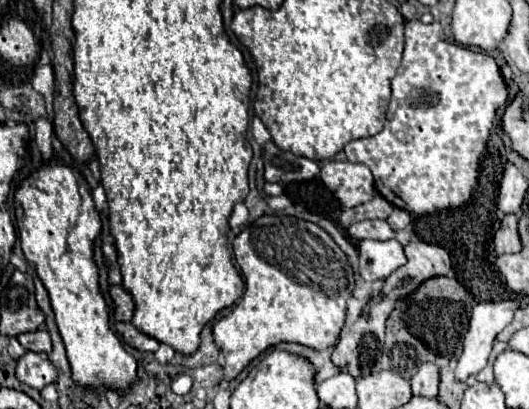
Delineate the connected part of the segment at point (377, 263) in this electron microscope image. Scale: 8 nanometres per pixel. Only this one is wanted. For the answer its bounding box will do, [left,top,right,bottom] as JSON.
[360,239,406,281]

